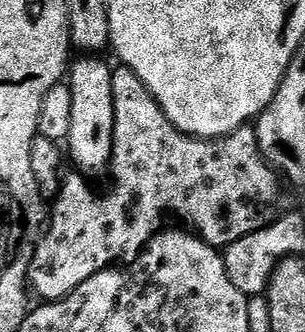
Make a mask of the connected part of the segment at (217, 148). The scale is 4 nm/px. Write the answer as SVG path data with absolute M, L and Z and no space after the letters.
M117 66L113 68L113 93L115 94L115 130L113 131L113 155L111 157L111 165L113 164L113 181L109 184L109 189L102 194L101 197L93 196L93 188L81 176L66 175L60 181L59 187L55 193L55 199L51 204L51 219L47 225L47 231L44 233L43 239L36 245L33 261L29 264L29 286L34 293L37 292L42 297L42 301L62 300L67 294L74 292L79 286L83 286L83 282L87 282L87 278L91 278L95 274L99 274L105 268L112 268L120 265L122 262L128 262L135 259L137 255L149 246L149 241L157 235L161 216L165 216L170 212L173 216L178 216L181 220L186 220L188 227L192 229L196 235L202 240L206 240L211 248L218 250L228 249L230 244L239 242L239 238L243 238L247 234L251 234L260 228L266 228L268 224L272 224L275 216L269 213L273 207L281 200L281 184L276 172L270 168L268 162L261 157L261 152L257 148L257 133L252 127L246 126L235 130L229 136L223 136L215 140L203 140L195 136L189 136L185 132L181 132L176 126L170 122L163 114L163 110L157 104L157 100L144 86L141 85L141 79L136 76L130 68Z

